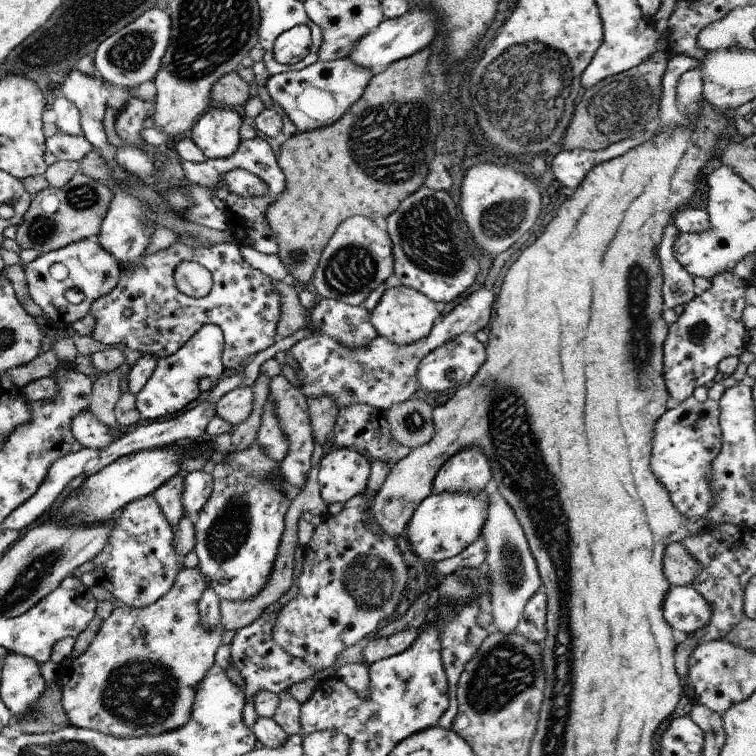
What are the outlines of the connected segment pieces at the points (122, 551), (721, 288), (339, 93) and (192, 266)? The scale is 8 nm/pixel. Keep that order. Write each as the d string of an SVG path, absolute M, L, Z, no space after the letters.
M153 495L128 503L115 518L114 528L110 532L106 546L92 560L93 571L96 574L95 584L108 590L116 600L120 600L122 605L132 606L132 608L142 608L160 600L170 592L178 572L183 569L183 557L174 548L174 531L175 528L164 518Z
M732 270L716 274L712 286L697 294L694 300L685 304L683 313L669 327L664 340L664 382L671 398L680 402L690 398L698 386L706 386L718 374L718 363L728 357L739 358L744 351L744 336L747 328L742 324L746 308L744 292L748 283L736 278Z
M346 57L328 62L318 60L299 71L275 74L268 78L265 88L273 102L279 104L288 114L297 132L301 133L318 130L340 120L350 106L362 96L372 78L372 70Z
M185 262L178 267L175 276L176 288L188 298L204 298L210 294L213 278L201 264Z

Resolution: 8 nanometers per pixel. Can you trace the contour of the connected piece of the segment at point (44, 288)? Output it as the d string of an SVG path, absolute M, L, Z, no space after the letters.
M97 236L41 254L30 264L22 264L22 268L30 296L42 309L47 326L65 331L90 312L94 300L114 290L122 274L120 264L110 252L100 246Z

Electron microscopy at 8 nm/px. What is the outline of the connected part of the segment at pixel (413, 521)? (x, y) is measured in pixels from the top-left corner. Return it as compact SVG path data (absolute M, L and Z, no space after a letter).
M442 492L432 493L428 498L424 498L412 514L403 533L414 554L425 562L438 562L460 554L467 546L476 542L488 514L490 502L487 496L485 492L482 494Z

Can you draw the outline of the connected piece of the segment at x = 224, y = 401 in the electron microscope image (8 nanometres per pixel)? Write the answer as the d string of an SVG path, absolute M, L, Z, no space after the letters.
M238 387L217 401L216 415L221 416L228 424L237 426L248 420L253 403L253 388Z

